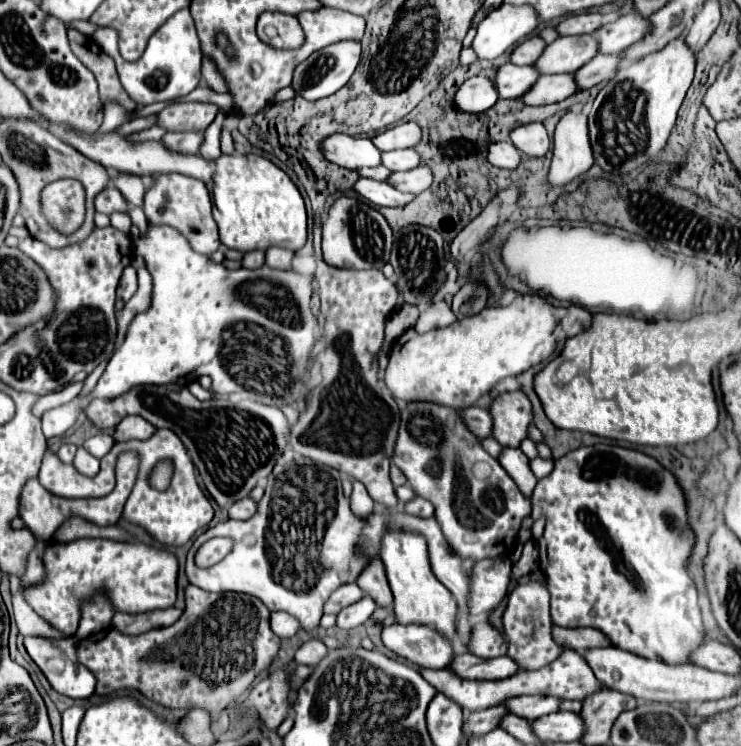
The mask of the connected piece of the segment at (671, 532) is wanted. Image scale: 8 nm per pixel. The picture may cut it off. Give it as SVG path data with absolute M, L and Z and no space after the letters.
M617 445L579 447L557 459L555 469L537 481L531 507L533 541L539 547L539 557L547 547L547 561L539 567L547 577L555 625L593 627L605 633L611 645L639 657L669 665L689 663L691 649L703 645L705 637L697 637L697 621L703 621L701 607L697 587L685 567L695 533L687 523L683 491L671 471L633 449Z

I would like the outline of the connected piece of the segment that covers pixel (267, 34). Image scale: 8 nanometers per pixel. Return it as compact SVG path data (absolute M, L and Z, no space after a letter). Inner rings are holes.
M263 13L257 21L257 35L277 49L299 49L305 43L299 19L287 13Z

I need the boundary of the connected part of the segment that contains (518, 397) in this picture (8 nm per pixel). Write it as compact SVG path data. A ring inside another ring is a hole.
M521 391L501 393L493 399L489 413L495 429L493 437L503 447L519 447L519 443L527 437L527 427L533 419L527 395Z

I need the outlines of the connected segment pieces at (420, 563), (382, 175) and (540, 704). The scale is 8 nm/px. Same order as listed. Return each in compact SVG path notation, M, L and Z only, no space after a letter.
M389 531L381 543L381 561L385 565L387 581L391 585L395 597L395 619L399 623L417 623L417 625L431 625L435 631L443 633L449 641L455 637L455 621L457 621L457 603L449 589L437 581L431 573L429 557L427 557L427 543L423 537L415 533L401 533Z
M383 165L371 167L371 169L359 169L357 173L359 173L361 177L369 177L369 179L375 179L375 181L385 181L385 179L391 175L391 171L385 169Z
M531 695L531 697L509 697L503 701L507 705L509 713L515 713L517 717L527 717L527 721L533 721L537 717L549 715L553 711L559 711L559 699L555 697L543 697L543 695Z

